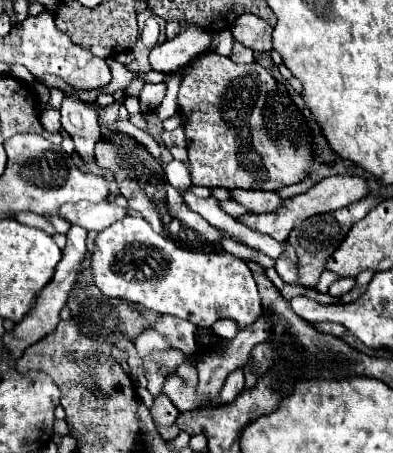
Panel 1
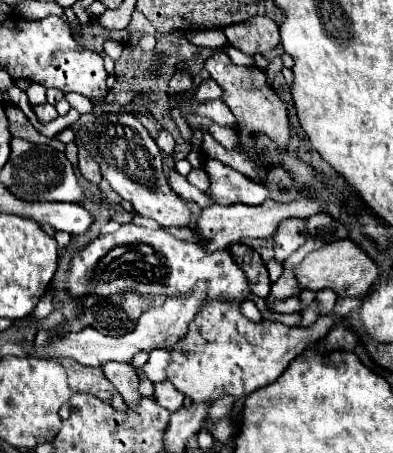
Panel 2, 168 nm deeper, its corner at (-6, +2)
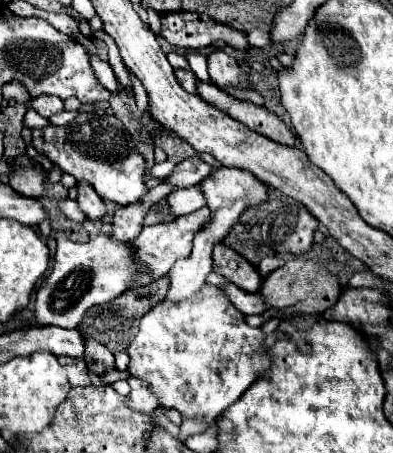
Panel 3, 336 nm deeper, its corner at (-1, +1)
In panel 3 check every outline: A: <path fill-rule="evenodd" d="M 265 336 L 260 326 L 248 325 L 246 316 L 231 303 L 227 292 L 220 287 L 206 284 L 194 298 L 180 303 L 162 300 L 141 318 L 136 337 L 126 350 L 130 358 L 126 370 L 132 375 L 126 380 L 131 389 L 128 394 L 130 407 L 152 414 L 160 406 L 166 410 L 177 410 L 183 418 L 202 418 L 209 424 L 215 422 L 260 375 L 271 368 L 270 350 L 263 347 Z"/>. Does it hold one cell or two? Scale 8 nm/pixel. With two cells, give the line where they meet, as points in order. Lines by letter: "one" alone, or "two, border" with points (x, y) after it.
A: two, border (132, 377), (141, 378), (159, 399), (160, 405)

